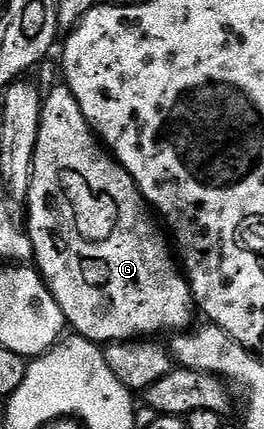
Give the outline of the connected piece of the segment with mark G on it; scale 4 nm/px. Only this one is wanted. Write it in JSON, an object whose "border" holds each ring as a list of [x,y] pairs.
{"border":[[[63,82],[57,84],[57,88],[50,89],[44,96],[42,122],[38,130],[38,146],[34,150],[34,170],[32,171],[32,181],[30,182],[30,190],[26,201],[26,207],[28,207],[26,227],[28,237],[32,243],[32,260],[35,267],[47,284],[50,294],[54,296],[58,306],[61,307],[62,314],[67,320],[67,327],[75,335],[85,336],[86,339],[101,346],[107,346],[115,344],[118,340],[152,338],[157,335],[155,332],[175,334],[185,331],[193,323],[194,301],[192,299],[192,288],[188,285],[188,278],[184,275],[181,265],[178,263],[165,233],[162,231],[161,225],[154,219],[149,205],[134,182],[134,178],[130,178],[128,171],[118,163],[116,157],[98,139],[92,125],[88,123],[88,119],[82,114],[82,106],[78,106],[78,98],[74,98],[74,94],[69,90],[67,84]]]}

